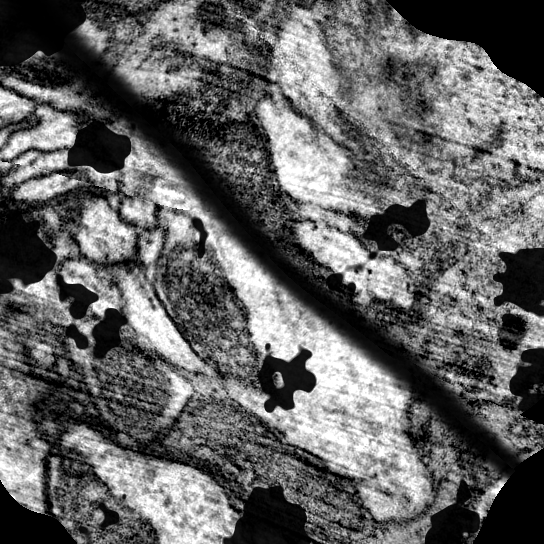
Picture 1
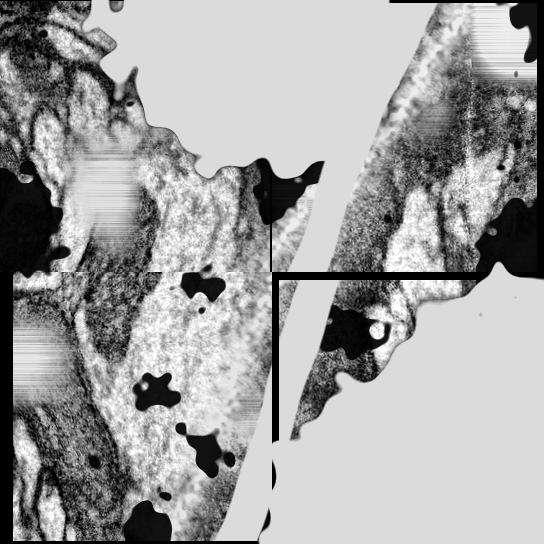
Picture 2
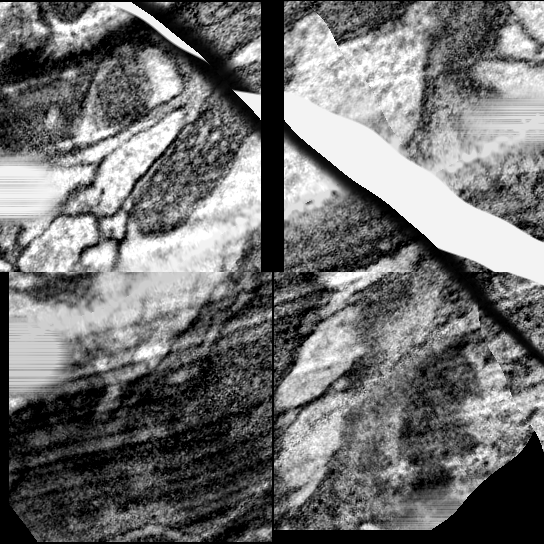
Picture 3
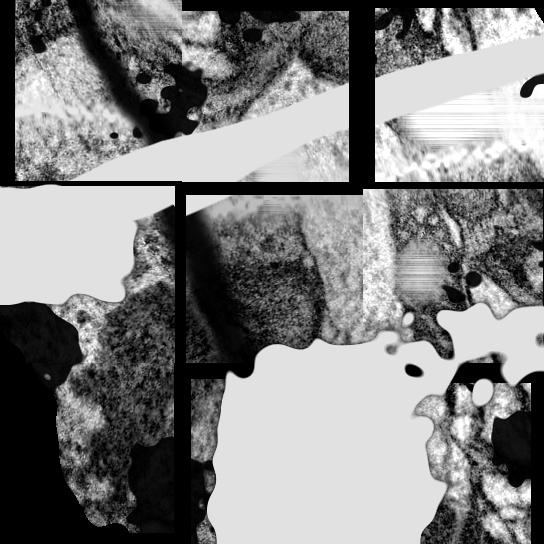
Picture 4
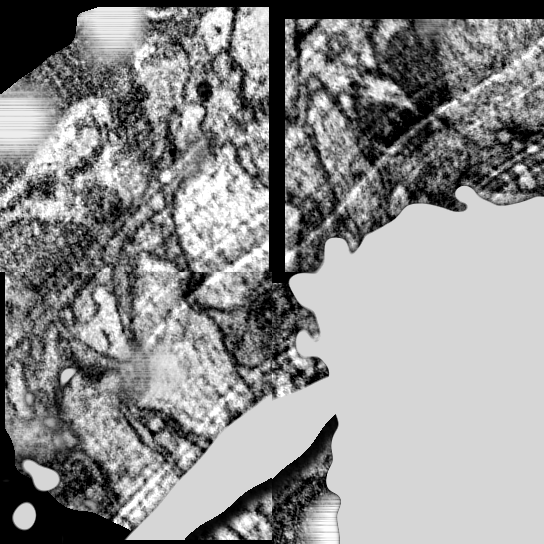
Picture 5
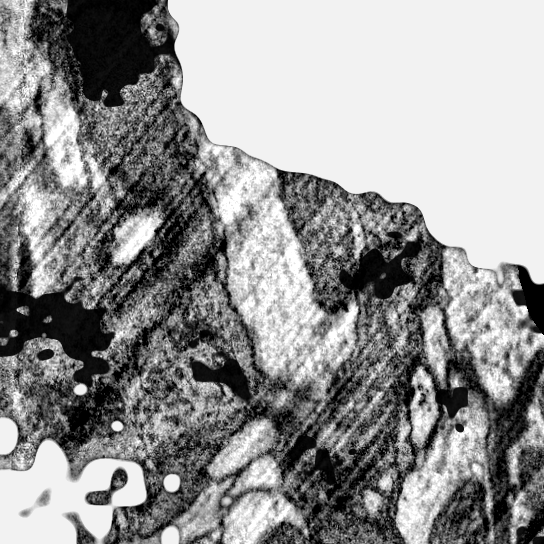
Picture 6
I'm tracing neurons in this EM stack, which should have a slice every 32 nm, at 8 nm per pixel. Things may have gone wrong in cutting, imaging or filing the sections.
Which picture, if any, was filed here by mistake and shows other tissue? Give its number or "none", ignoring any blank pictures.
5

